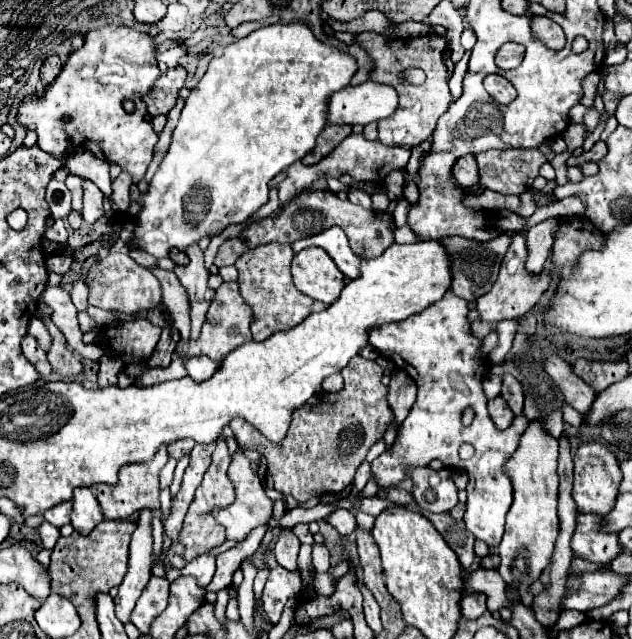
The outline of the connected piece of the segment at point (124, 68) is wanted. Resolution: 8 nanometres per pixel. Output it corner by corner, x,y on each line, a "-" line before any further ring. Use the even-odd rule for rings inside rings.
105,25
97,31
85,33
83,39
83,47
71,51
61,73
51,85
47,85
43,95
33,93
21,101
17,123
33,129
37,133
39,149
55,155
57,159
67,157
77,147
83,147
97,159
119,163
121,169
139,183
145,177
157,143
157,133
147,121
149,113
147,103
143,101
159,77
155,37
151,33
137,31
135,27
-
125,99
135,103
133,113
123,109
-
63,115
69,115
71,121
61,123

